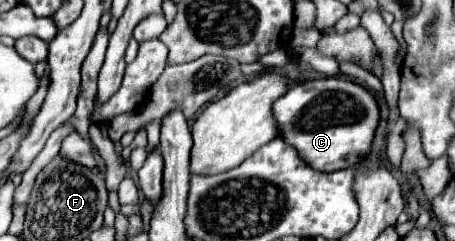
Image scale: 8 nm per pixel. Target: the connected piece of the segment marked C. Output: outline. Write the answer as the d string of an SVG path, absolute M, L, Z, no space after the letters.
M327 77L293 85L281 97L281 101L273 103L273 117L279 125L279 133L285 139L285 143L297 147L297 153L301 155L301 159L305 159L305 163L309 163L309 167L313 167L315 171L329 173L353 167L355 163L365 159L365 155L369 155L371 139L379 123L379 107L375 97L365 87L341 77Z

